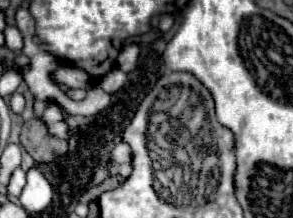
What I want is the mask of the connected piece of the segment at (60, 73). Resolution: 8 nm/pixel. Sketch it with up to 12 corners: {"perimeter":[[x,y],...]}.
{"perimeter":[[69,64],[55,68],[55,80],[69,88],[91,90],[85,70]]}

